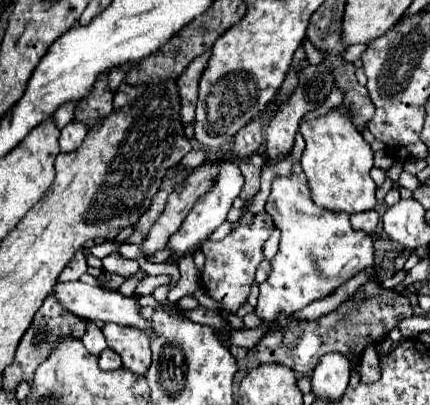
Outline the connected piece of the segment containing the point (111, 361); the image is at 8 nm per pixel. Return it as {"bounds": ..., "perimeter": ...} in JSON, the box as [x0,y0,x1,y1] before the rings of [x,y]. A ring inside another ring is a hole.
{"bounds":[99,348,121,370],"perimeter":[[[105,348],[103,352],[101,352],[101,356],[99,356],[99,364],[101,364],[101,368],[103,370],[117,370],[119,366],[121,366],[121,358],[119,358],[119,354],[117,352],[113,352],[111,348]]]}

